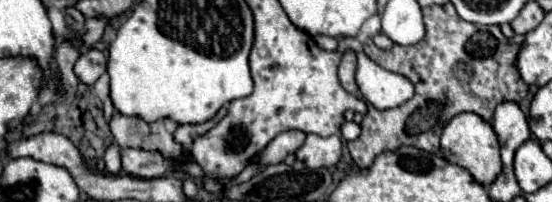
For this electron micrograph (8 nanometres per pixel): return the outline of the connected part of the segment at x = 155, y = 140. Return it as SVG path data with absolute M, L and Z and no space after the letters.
M114 113L110 119L110 131L120 147L134 149L158 149L164 157L174 159L182 155L182 145L174 141L174 137L164 129L162 121L146 123L140 117L126 117L122 113Z

